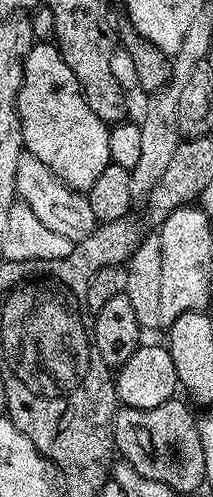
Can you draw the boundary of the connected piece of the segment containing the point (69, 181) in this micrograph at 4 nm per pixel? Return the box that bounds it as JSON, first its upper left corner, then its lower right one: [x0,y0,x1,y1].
[17,42,109,192]

